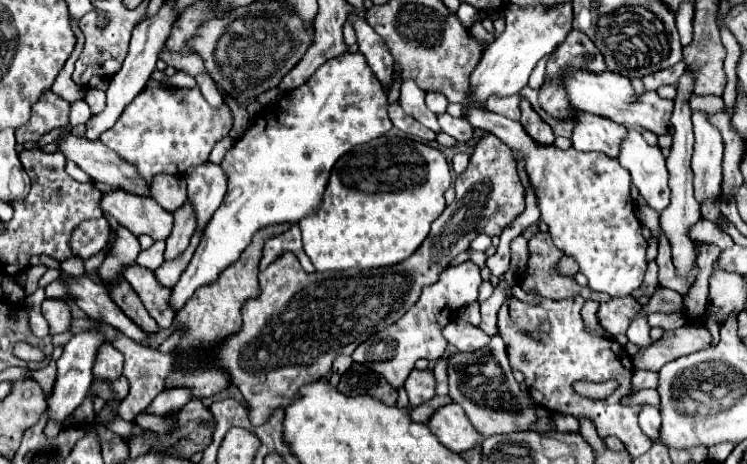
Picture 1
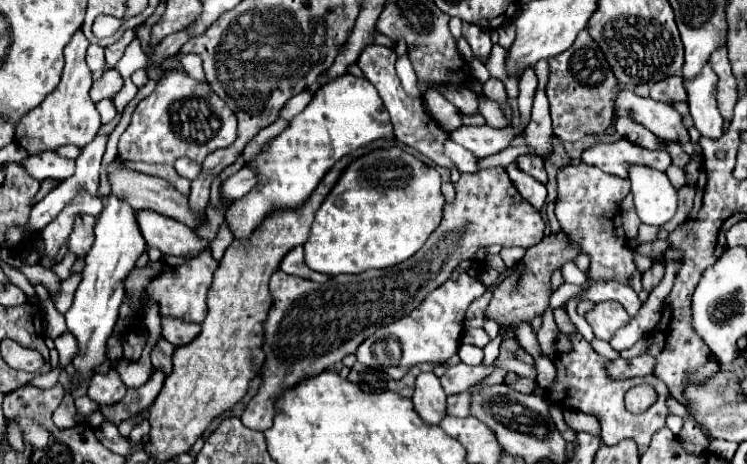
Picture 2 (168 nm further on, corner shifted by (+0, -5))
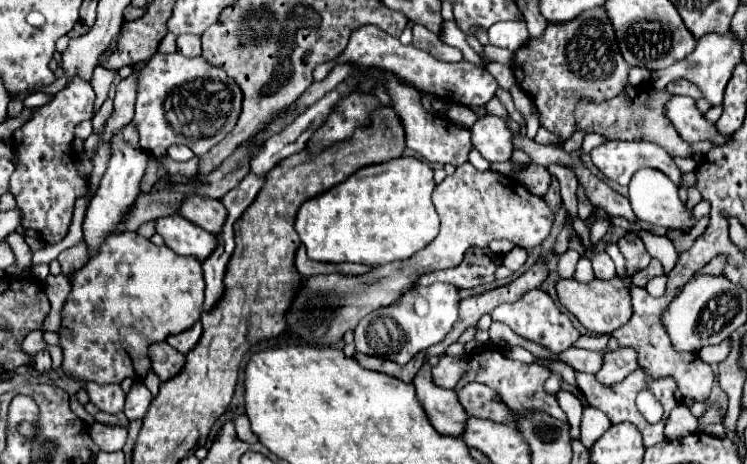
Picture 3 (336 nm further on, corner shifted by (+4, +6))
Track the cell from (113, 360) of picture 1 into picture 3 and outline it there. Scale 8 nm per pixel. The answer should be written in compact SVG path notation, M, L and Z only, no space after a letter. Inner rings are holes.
M87 384L85 386L91 402L109 414L119 414L123 412L123 404L125 404L125 392L121 390L119 384Z

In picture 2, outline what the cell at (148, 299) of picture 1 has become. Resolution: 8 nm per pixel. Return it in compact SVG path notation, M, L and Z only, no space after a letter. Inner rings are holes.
M163 317L161 319L161 335L171 343L171 345L181 345L181 343L189 343L189 339L197 337L197 331L201 331L201 327L197 323L179 319L179 317Z

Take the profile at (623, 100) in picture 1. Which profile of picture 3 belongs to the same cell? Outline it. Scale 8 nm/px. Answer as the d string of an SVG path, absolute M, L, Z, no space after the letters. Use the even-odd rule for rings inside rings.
M673 96L667 104L667 116L681 134L685 142L713 142L717 146L725 146L731 138L723 136L715 124L707 122L703 112L697 108L697 102L687 96Z

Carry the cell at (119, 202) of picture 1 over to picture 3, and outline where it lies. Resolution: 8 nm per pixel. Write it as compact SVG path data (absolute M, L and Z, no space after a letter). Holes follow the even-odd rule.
M179 214L169 218L159 218L155 230L165 238L165 244L175 254L195 256L201 262L205 262L217 248L217 238L211 232L195 226L193 222L185 220Z

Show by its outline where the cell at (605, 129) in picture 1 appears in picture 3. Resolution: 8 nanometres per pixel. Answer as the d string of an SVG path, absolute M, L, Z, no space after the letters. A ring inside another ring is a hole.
M603 142L591 152L593 164L613 182L627 186L633 174L641 168L655 168L667 174L677 186L683 182L683 172L673 158L653 142Z

